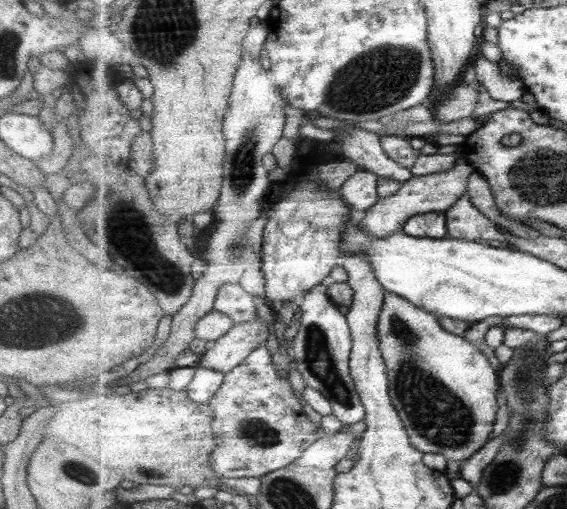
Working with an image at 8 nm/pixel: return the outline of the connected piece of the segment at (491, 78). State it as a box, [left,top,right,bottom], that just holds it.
[473,54,527,103]

